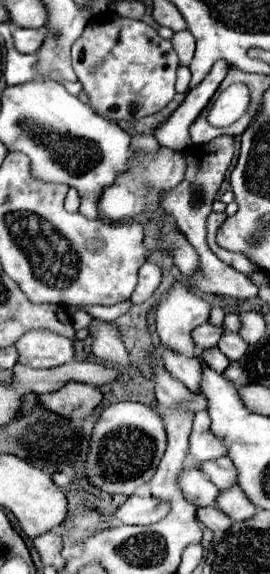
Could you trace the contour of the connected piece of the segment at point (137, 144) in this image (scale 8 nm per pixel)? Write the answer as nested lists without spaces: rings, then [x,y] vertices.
[[[133,136],[133,140],[131,140],[131,148],[135,148],[135,150],[151,150],[151,152],[155,152],[157,148],[159,148],[159,144],[157,144],[157,140],[153,138],[153,136]]]

